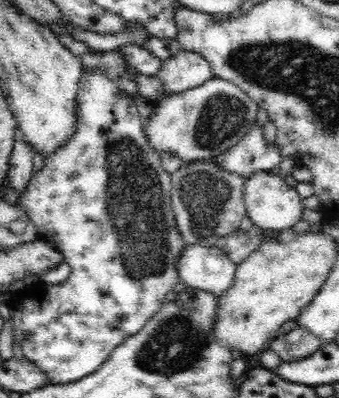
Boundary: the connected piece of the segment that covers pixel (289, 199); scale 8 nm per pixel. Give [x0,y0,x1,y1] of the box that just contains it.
[243,171,304,231]

